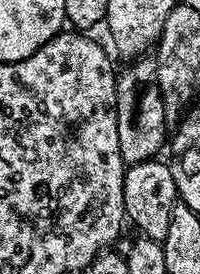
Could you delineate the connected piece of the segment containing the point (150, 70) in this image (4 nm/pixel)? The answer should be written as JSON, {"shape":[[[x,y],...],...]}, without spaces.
{"shape":[[[153,55],[139,56],[116,79],[116,134],[120,138],[120,154],[126,165],[155,159],[168,140],[168,121],[162,91],[158,85],[158,61]]]}

